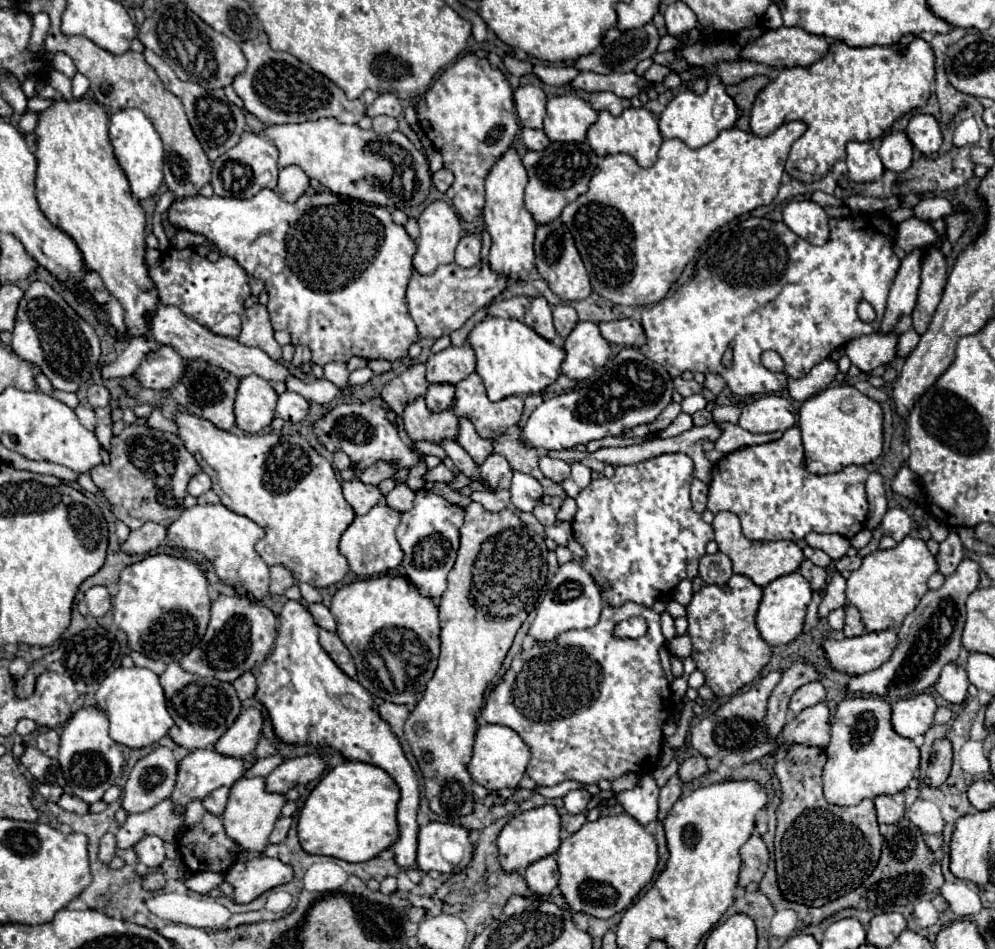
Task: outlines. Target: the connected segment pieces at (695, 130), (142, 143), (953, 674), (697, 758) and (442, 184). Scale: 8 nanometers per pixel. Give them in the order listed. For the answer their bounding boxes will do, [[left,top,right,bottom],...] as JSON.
[[660,78,738,148],[108,108,164,200],[936,662,968,704],[676,754,708,782],[432,168,454,192]]

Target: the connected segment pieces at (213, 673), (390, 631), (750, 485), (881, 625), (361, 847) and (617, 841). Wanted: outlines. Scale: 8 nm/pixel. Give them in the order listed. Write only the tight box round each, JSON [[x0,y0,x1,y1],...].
[[180,594,276,682],[330,576,440,706],[708,426,868,542],[846,536,938,632],[298,760,400,862],[558,812,658,920]]

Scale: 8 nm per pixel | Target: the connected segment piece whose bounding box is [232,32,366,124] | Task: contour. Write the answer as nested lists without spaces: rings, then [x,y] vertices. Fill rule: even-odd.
[[[260,32],[256,40],[244,42],[242,52],[248,60],[248,68],[234,78],[232,88],[244,100],[246,112],[256,116],[260,122],[288,124],[332,116],[346,124],[358,124],[360,118],[366,116],[366,104],[362,100],[348,100],[332,80],[318,74],[308,64],[300,62],[292,54],[272,50],[264,32]]]

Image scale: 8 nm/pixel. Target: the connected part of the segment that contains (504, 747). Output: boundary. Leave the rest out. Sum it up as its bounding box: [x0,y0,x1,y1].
[468,724,530,790]

